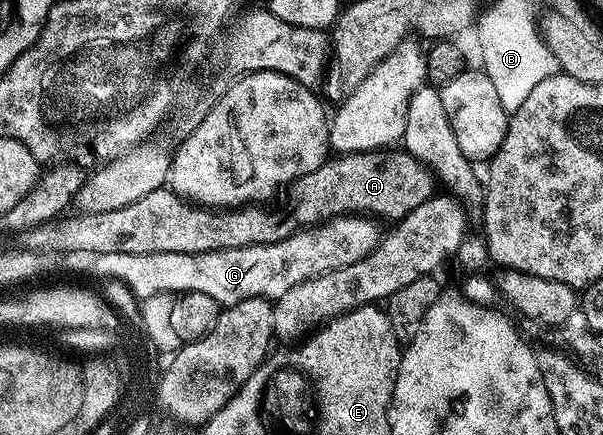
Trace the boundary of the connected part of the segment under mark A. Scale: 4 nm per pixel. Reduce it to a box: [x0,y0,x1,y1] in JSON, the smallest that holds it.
[34,148,437,254]

